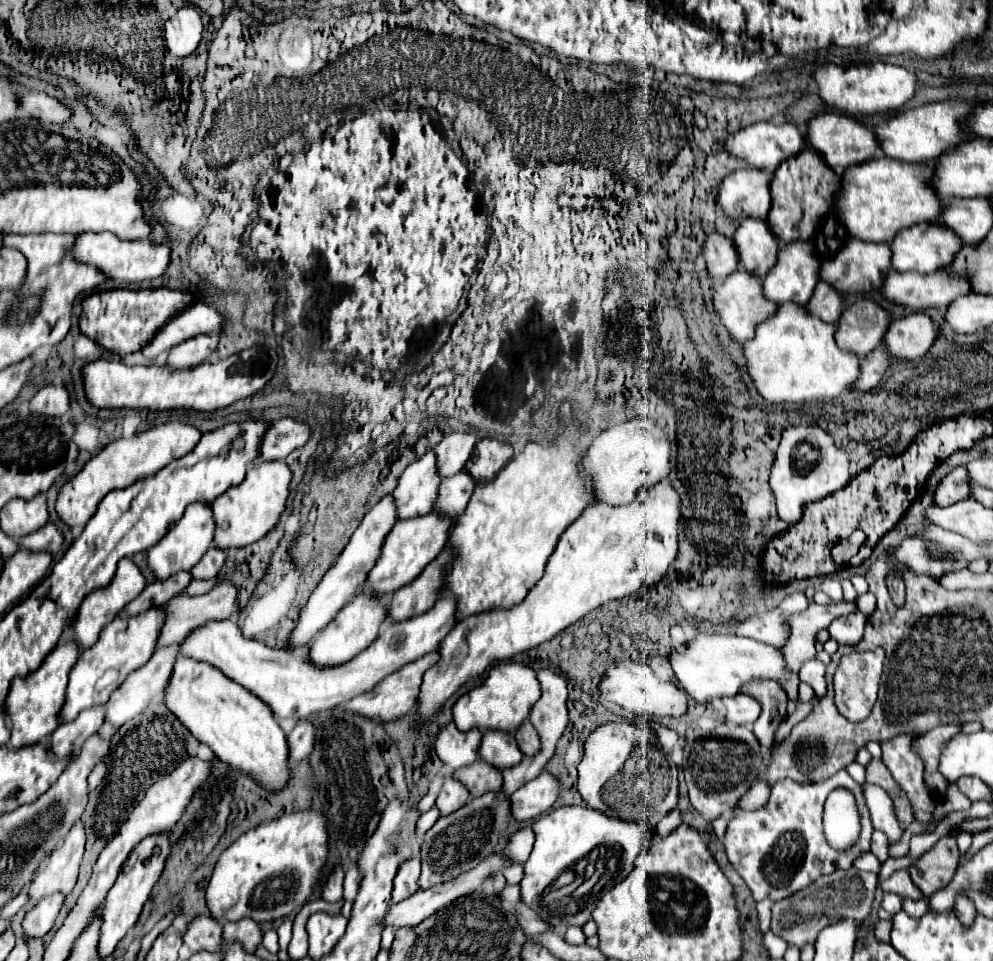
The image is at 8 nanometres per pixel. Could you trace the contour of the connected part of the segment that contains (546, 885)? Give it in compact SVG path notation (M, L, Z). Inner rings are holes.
M562 806L544 814L540 820L532 824L536 832L536 842L530 858L524 864L524 878L520 882L522 902L532 908L542 920L550 922L554 928L562 926L582 926L590 920L590 912L598 904L598 900L614 886L620 884L630 872L640 852L648 852L656 838L656 824L652 822L636 822L606 816L598 810L590 810L588 806Z

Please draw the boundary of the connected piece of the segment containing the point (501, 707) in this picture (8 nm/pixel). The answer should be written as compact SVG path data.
M500 662L490 668L488 678L474 686L470 692L462 694L454 708L454 724L458 730L466 732L470 728L492 728L492 730L516 730L530 714L530 708L540 698L540 684L536 680L536 672L528 666L516 664L516 662Z

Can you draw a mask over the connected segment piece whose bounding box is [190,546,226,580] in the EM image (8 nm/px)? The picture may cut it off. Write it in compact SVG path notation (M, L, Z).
M212 546L208 550L208 554L204 554L204 558L190 572L198 580L210 580L210 578L214 578L222 570L224 562L226 562L226 552L216 548L216 546Z

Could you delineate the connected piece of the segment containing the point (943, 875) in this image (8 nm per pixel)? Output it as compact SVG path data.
M944 836L928 850L914 866L910 866L912 882L922 890L926 898L930 898L936 890L948 886L960 866L960 852L954 836Z

